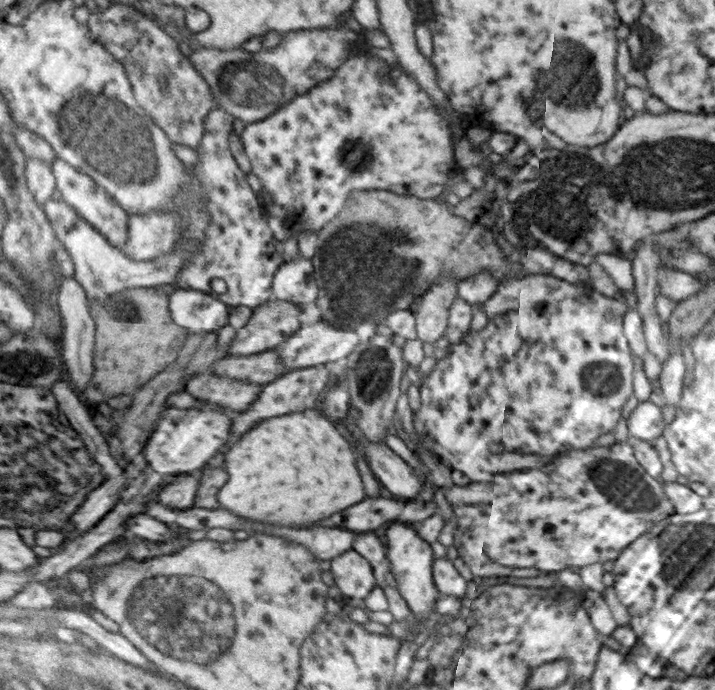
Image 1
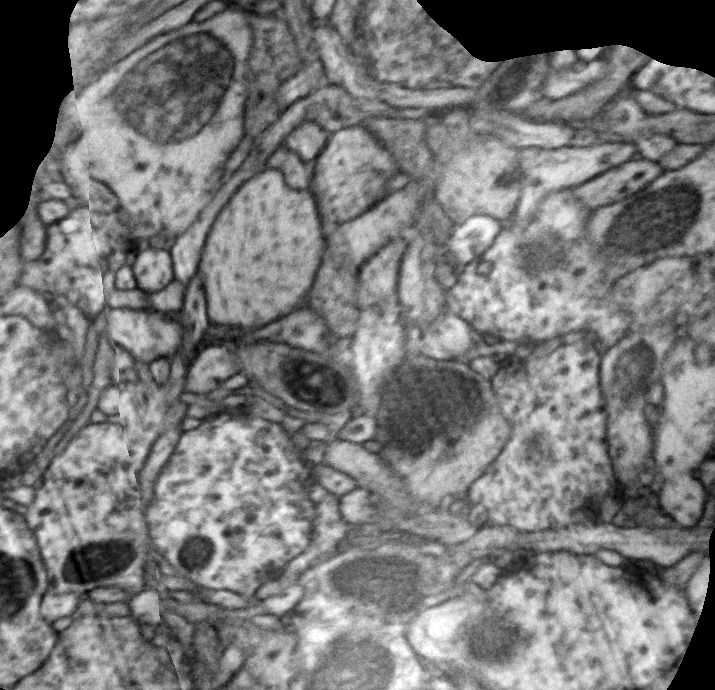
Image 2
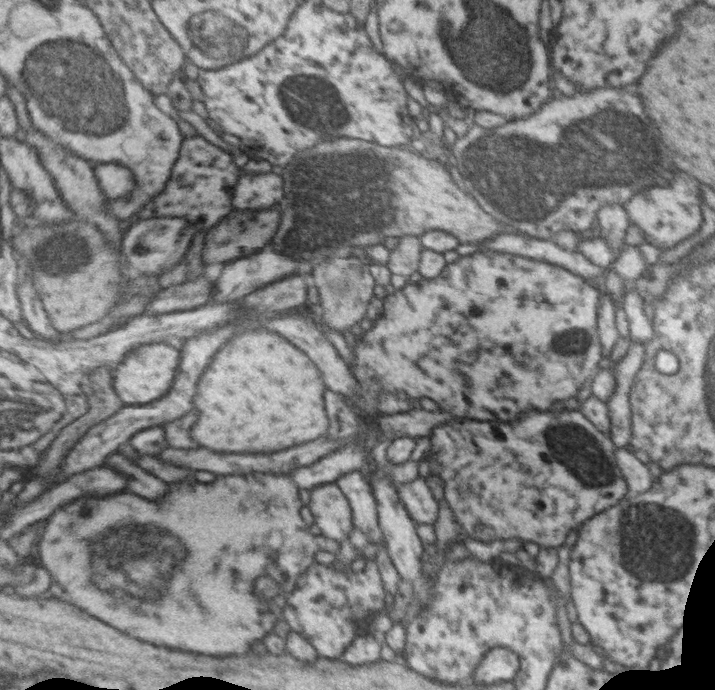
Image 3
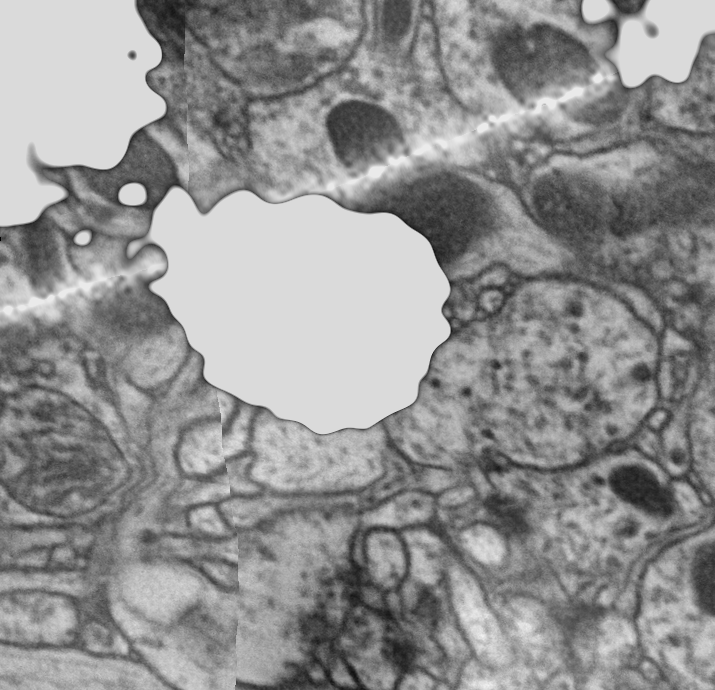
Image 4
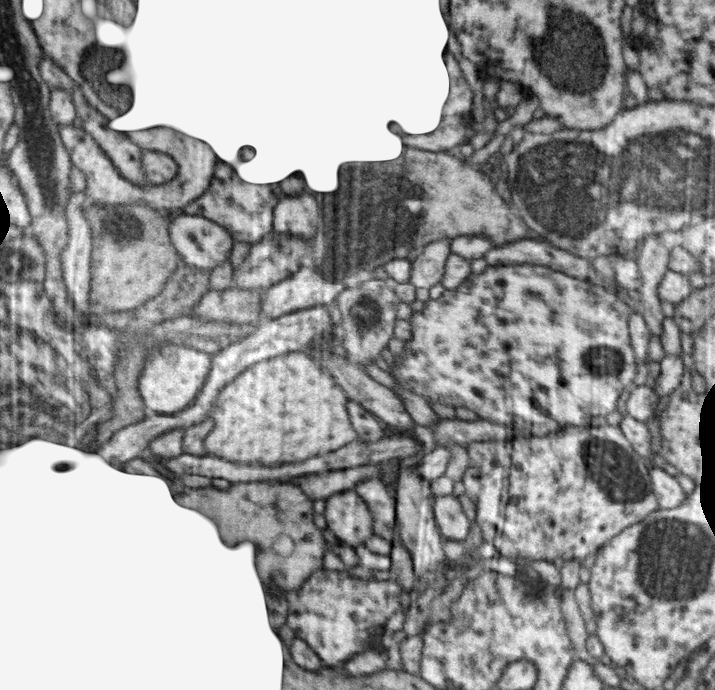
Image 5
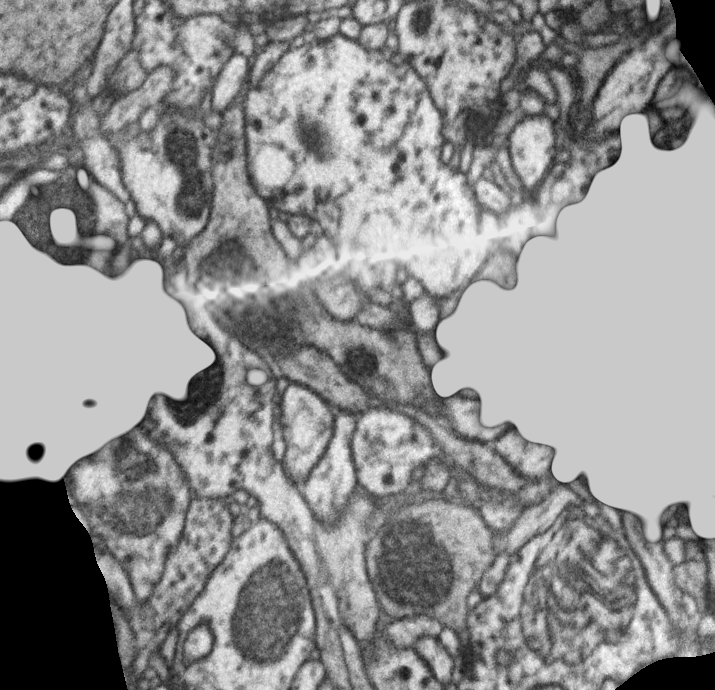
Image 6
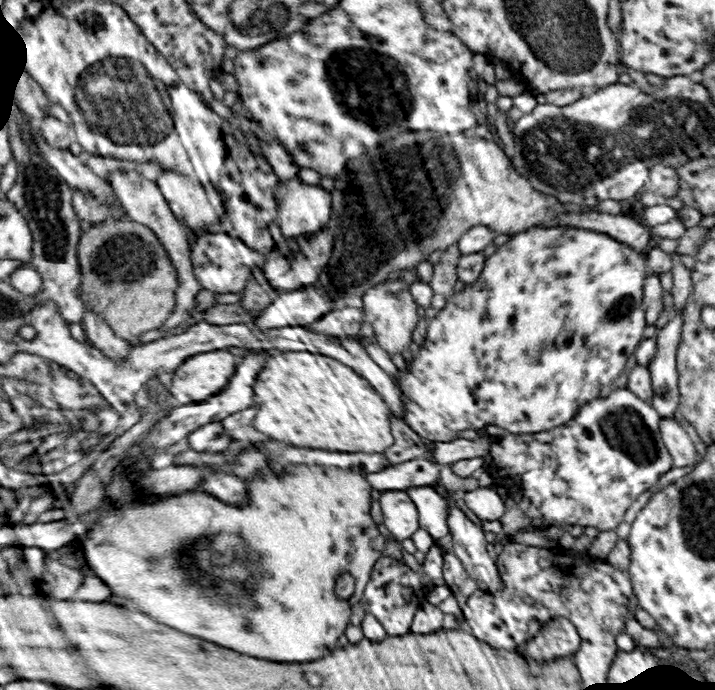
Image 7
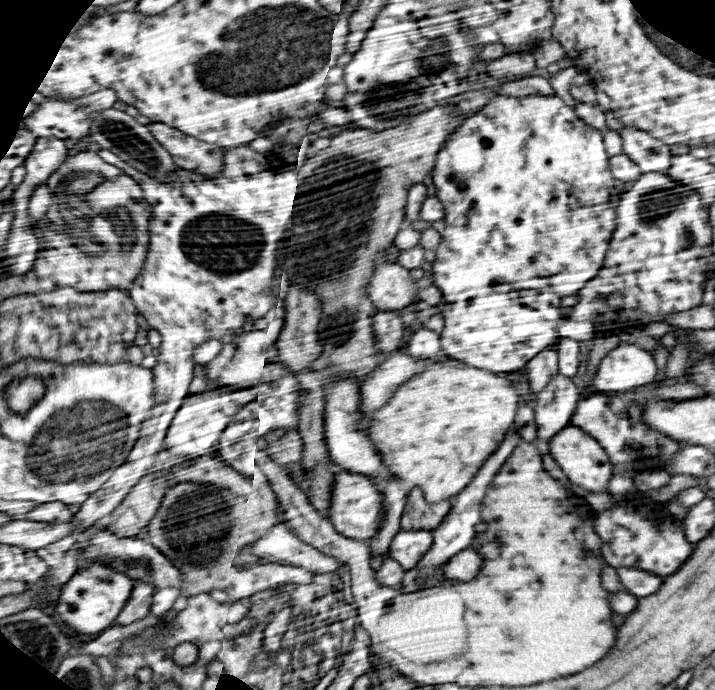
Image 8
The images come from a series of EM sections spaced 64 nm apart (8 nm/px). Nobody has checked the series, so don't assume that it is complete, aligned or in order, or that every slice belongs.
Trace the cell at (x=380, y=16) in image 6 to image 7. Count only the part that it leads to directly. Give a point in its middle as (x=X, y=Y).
(x=664, y=378)

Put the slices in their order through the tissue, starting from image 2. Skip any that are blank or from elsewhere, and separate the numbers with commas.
2, 1, 5, 3, 7, 4, 8, 6

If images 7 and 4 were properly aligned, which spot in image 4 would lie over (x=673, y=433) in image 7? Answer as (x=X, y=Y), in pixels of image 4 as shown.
(x=686, y=494)

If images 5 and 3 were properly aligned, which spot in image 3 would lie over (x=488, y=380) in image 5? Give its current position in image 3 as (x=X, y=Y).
(x=453, y=370)

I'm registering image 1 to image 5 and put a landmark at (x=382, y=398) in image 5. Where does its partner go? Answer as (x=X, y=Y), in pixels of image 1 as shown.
(x=387, y=461)

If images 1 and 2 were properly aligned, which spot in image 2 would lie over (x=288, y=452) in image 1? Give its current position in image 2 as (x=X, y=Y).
(x=277, y=259)

